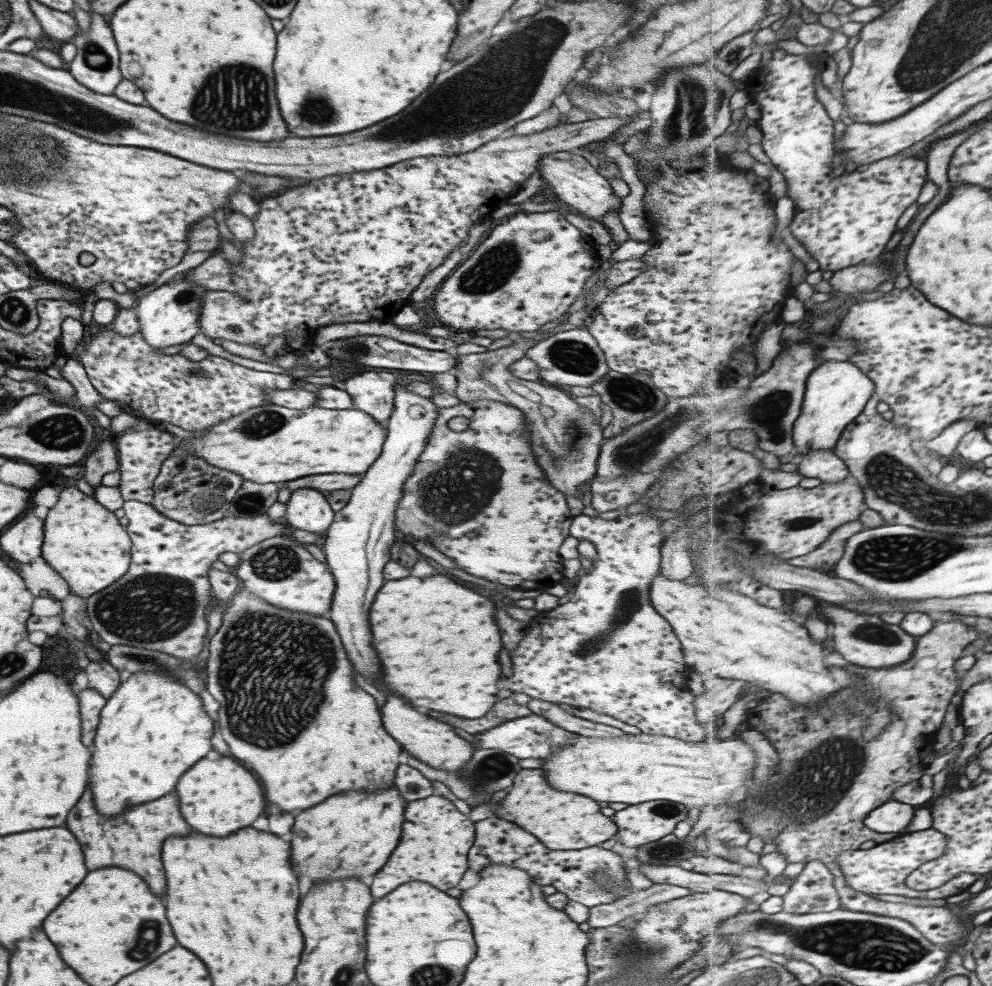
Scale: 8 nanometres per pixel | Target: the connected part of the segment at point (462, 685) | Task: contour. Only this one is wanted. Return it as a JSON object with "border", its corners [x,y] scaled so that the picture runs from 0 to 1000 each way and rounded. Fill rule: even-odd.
{"border":[[[436,582],[430,586],[410,584],[388,590],[372,619],[376,655],[388,684],[386,692],[396,702],[410,708],[418,718],[428,716],[432,720],[451,722],[463,728],[485,728],[499,714],[501,704],[501,661],[505,651],[503,635],[497,629],[499,619],[501,617],[493,606],[457,590],[449,582]]]}

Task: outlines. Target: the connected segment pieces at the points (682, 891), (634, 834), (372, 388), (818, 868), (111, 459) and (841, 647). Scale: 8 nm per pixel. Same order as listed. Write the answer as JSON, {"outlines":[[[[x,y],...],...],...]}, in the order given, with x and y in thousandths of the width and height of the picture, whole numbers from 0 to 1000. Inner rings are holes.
{"outlines":[[[[660,897],[651,903],[639,903],[634,908],[626,910],[612,917],[604,917],[594,921],[592,937],[595,941],[612,941],[621,938],[622,935],[634,931],[634,929],[644,930],[656,919],[682,911],[695,909],[697,905],[686,899],[676,899],[676,897]]],[[[673,811],[637,815],[616,828],[625,854],[638,860],[671,849],[682,834],[692,831],[701,830],[691,817]]],[[[368,376],[345,388],[354,403],[354,415],[373,420],[376,426],[388,429],[395,418],[397,390],[405,387],[402,377]]],[[[820,871],[796,897],[796,903],[790,909],[790,925],[820,927],[840,925],[844,921],[849,921],[849,917],[840,897],[840,886],[830,873]]],[[[112,444],[102,447],[87,463],[84,484],[94,497],[101,491],[104,481],[112,480],[121,475],[117,465],[115,447],[116,445]]],[[[842,613],[830,616],[828,623],[830,623],[830,627],[838,627],[838,631],[840,631],[842,659],[846,663],[850,663],[854,669],[858,669],[860,673],[874,675],[874,677],[887,677],[886,680],[890,680],[889,677],[904,676],[920,667],[921,661],[924,659],[924,646],[915,642],[909,634],[896,633],[894,630],[891,630],[889,624],[860,621],[860,619],[855,619]]]]}

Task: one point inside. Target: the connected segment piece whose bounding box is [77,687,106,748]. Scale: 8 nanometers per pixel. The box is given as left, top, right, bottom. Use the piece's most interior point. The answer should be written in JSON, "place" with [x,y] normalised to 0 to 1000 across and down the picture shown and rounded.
{"place":[91,713]}

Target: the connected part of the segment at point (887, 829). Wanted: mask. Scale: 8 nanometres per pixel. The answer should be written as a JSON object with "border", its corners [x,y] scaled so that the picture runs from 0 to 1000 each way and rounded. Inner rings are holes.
{"border":[[[893,813],[884,818],[876,827],[872,835],[878,841],[886,846],[886,849],[896,850],[912,844],[912,840],[918,836],[922,828],[922,817],[910,815],[910,813]]]}

